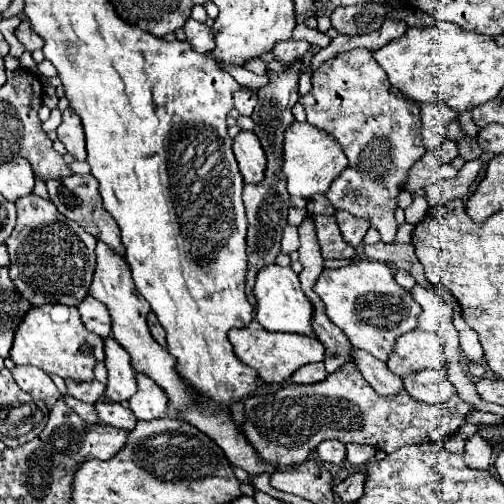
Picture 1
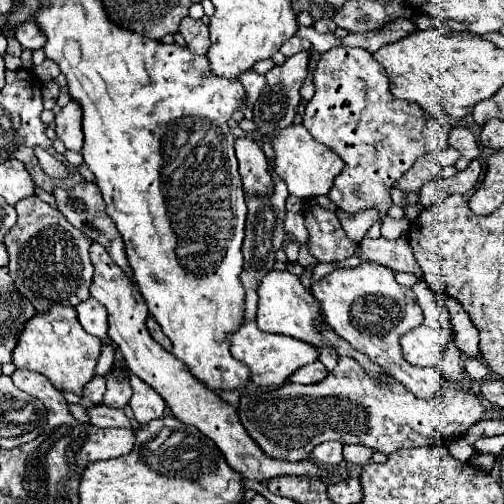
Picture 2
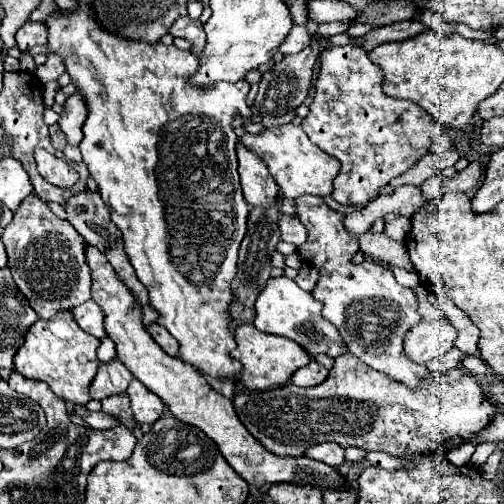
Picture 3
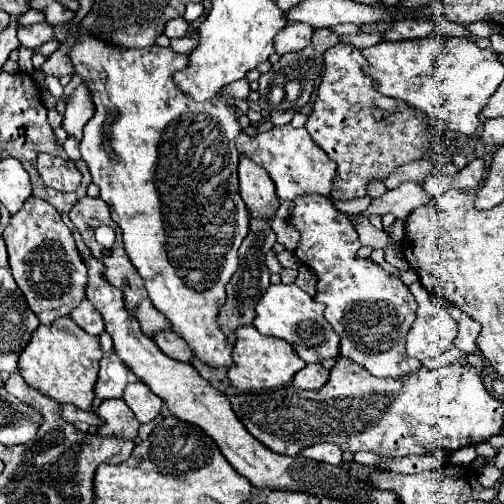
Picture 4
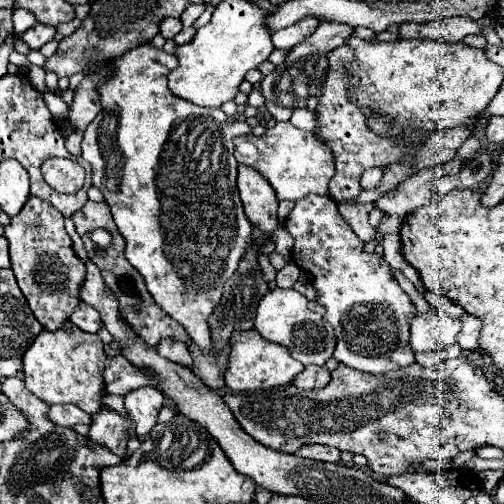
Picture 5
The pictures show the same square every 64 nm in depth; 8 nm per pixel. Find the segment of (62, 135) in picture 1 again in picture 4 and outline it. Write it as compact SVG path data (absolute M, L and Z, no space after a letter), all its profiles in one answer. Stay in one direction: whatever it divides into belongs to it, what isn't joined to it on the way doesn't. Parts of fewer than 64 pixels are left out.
M80 84L70 96L68 96L68 104L66 104L66 112L64 112L64 130L70 136L82 138L82 128L84 124L94 116L94 104L92 104L92 96L88 92L88 88L84 88L84 84Z

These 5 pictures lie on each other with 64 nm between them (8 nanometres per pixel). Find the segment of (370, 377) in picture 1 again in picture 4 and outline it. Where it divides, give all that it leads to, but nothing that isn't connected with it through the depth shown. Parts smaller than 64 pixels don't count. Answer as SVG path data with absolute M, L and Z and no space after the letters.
M272 284L256 304L254 326L264 336L274 336L292 344L306 364L320 364L322 360L338 356L338 336L324 320L324 304L310 298L296 284Z

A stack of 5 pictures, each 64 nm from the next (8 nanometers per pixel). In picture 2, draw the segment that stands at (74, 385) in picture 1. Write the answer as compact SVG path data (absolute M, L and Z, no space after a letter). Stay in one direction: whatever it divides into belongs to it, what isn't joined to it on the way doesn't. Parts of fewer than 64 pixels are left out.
M112 370L104 376L94 376L86 386L84 386L84 398L94 402L94 404L100 404L102 402L102 396L106 392L106 378L112 374Z

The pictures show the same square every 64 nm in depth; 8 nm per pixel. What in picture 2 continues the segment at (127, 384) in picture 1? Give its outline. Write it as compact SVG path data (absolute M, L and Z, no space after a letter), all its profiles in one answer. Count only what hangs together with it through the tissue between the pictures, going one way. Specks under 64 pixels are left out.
M112 374L112 376L108 378L108 390L106 390L106 394L104 394L102 404L110 406L110 408L120 408L120 410L124 410L126 404L128 404L128 400L130 400L130 396L132 396L132 388L130 388L128 378L122 380L120 376Z

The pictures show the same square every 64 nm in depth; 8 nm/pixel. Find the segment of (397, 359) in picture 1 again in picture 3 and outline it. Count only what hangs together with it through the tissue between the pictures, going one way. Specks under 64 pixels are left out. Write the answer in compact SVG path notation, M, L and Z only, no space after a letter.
M418 284L412 288L418 298L418 312L422 320L408 330L408 336L404 338L404 352L412 362L426 364L442 354L446 354L458 336L456 328L450 324L448 316L430 304L428 290Z

